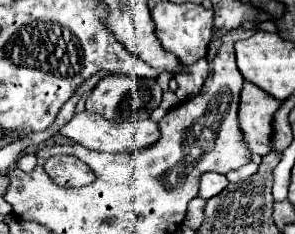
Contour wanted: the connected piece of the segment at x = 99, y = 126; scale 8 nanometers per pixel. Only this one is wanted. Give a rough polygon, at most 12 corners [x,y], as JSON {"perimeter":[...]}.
{"perimeter":[[75,113],[61,135],[105,153],[139,153],[159,139],[155,121],[115,123]]}

